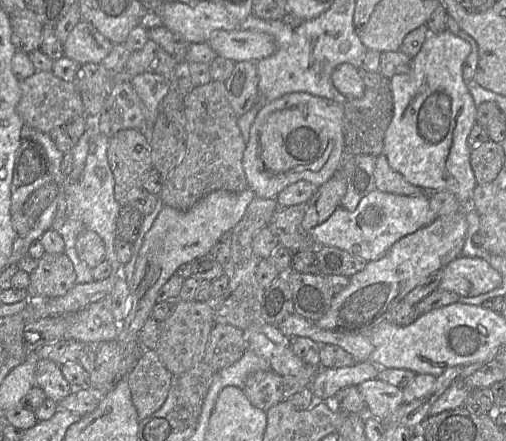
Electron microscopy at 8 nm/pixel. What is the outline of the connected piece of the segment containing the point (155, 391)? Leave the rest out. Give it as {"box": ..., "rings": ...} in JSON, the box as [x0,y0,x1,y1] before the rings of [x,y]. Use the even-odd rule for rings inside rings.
{"box":[126,350,172,421],"rings":[[[155,350],[141,353],[134,368],[126,375],[139,421],[162,406],[168,395],[172,376]]]}

